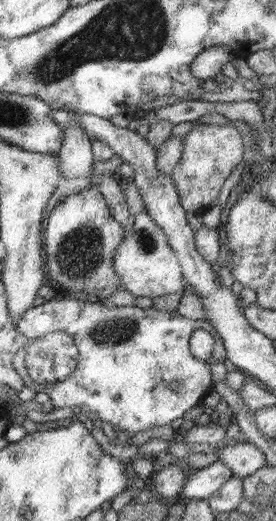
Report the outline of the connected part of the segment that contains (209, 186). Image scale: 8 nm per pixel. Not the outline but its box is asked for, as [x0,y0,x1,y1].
[172,124,244,218]

